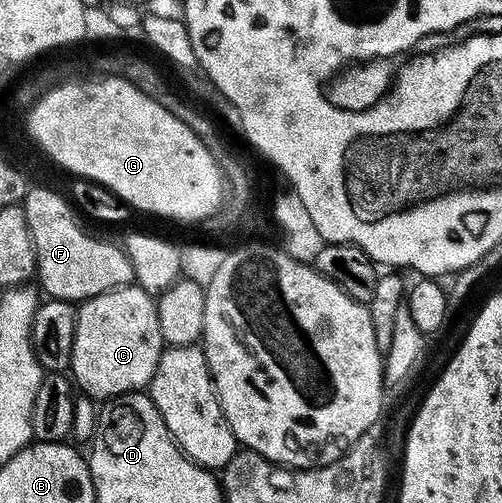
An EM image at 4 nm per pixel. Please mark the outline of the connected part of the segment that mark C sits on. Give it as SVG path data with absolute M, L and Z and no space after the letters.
M138 286L114 288L105 294L82 301L75 314L75 337L71 355L70 375L73 384L82 395L90 396L96 402L114 400L126 392L138 392L150 385L155 377L157 362L164 350L159 306L156 297Z

